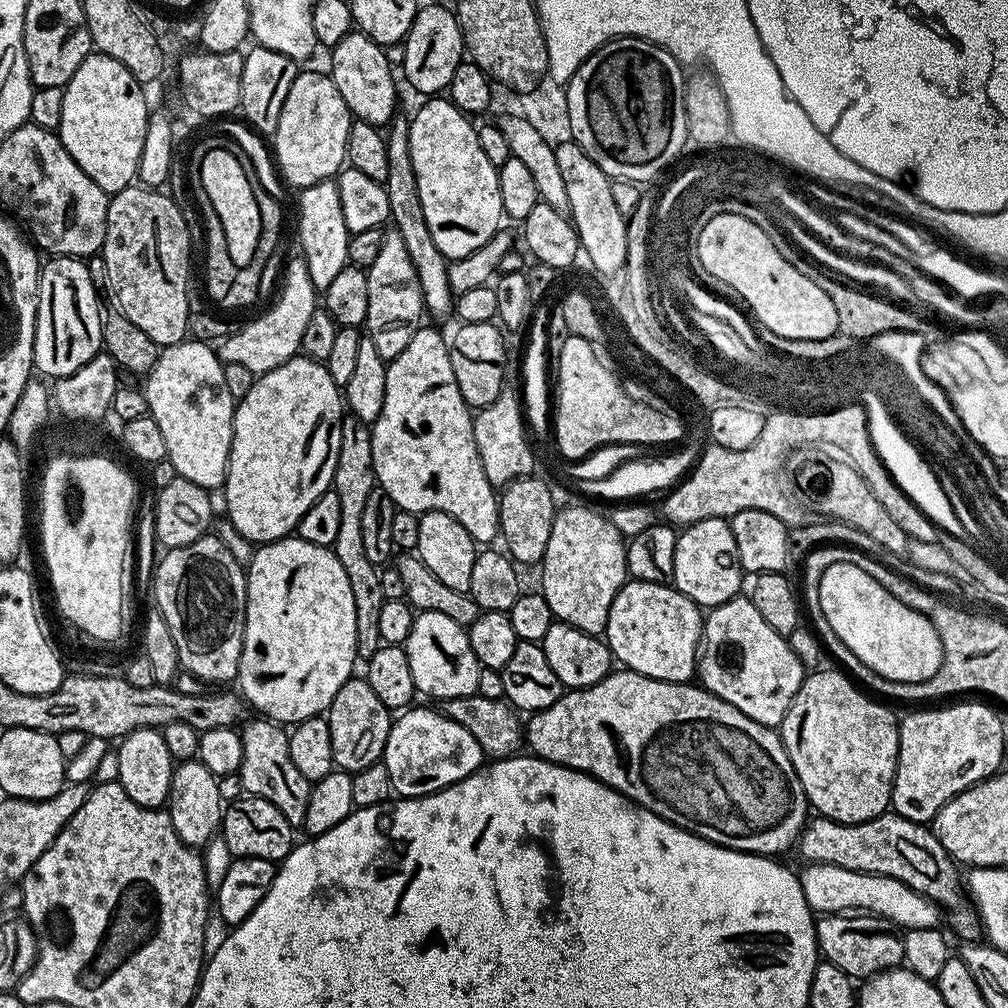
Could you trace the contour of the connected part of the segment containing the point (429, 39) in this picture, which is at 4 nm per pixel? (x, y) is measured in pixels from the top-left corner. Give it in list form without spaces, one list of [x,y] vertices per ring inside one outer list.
[[[426,6],[417,11],[408,35],[402,41],[404,48],[404,76],[416,92],[425,92],[428,98],[443,93],[448,87],[454,70],[465,59],[464,35],[459,19],[451,7]]]

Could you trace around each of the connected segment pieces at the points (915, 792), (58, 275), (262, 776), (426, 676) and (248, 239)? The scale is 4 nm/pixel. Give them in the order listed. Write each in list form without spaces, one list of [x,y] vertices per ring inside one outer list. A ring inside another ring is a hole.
[[[952,704],[949,708],[928,706],[925,712],[912,712],[900,720],[898,762],[892,783],[891,811],[915,824],[927,825],[953,800],[973,784],[987,780],[1001,771],[1004,760],[1004,724],[988,704]]]
[[[57,256],[41,267],[32,351],[35,371],[41,377],[59,378],[74,374],[101,351],[104,326],[95,287],[87,263],[75,256]]]
[[[267,718],[255,719],[252,721],[249,719],[239,729],[242,738],[242,766],[238,773],[241,789],[247,795],[257,796],[278,806],[286,822],[294,826],[303,825],[312,784],[306,778],[302,778],[302,773],[295,768],[294,761],[290,759],[288,732]]]
[[[420,612],[410,630],[410,640],[402,645],[410,658],[410,674],[414,674],[417,693],[437,696],[440,702],[459,696],[477,695],[480,663],[470,650],[467,631],[446,614]]]
[[[212,149],[200,163],[200,179],[198,184],[210,200],[226,236],[227,249],[230,250],[234,266],[241,268],[254,258],[254,250],[258,250],[258,234],[262,234],[262,214],[258,214],[258,201],[254,198],[254,190],[250,190],[250,178],[242,171],[242,162],[230,154],[229,150]]]

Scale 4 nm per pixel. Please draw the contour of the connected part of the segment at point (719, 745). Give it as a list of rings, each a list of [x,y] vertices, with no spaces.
[[[613,670],[594,686],[565,691],[554,706],[531,713],[529,720],[526,744],[541,760],[585,772],[615,792],[631,796],[666,822],[724,848],[775,857],[775,852],[784,852],[799,841],[809,819],[804,787],[798,782],[779,731],[746,718],[742,710],[695,683],[675,684]]]

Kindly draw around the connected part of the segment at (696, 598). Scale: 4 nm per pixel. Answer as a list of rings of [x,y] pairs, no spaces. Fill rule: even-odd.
[[[725,517],[694,522],[677,535],[672,584],[682,594],[686,594],[686,598],[699,604],[701,609],[717,608],[719,604],[741,595],[740,583],[744,579],[746,576],[740,566],[738,546],[734,546],[732,525]]]

